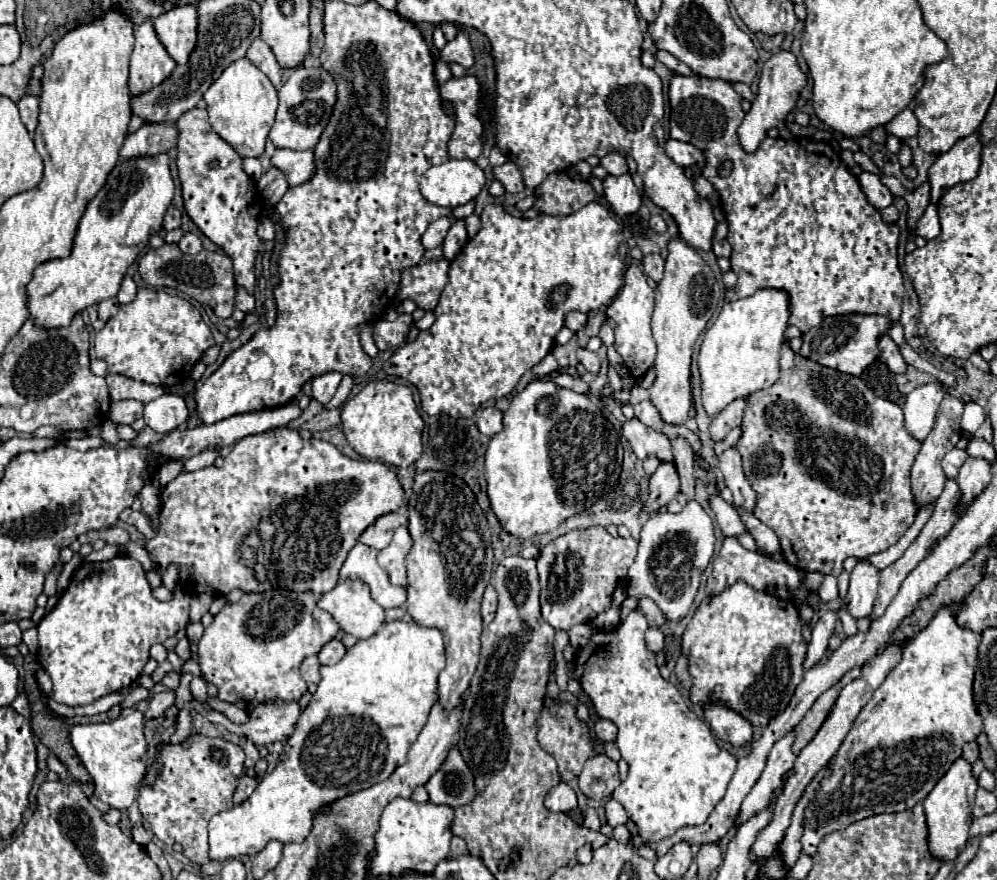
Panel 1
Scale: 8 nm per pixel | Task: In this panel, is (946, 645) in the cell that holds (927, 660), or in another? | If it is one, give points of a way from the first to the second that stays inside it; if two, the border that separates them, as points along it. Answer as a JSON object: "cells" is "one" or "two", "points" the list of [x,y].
{"cells":"one","points":[[935,654]]}

